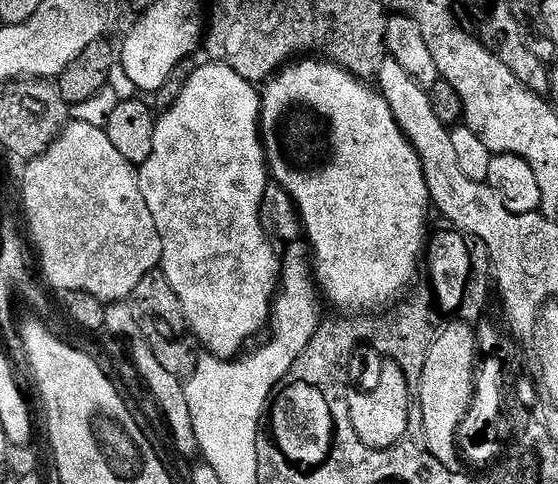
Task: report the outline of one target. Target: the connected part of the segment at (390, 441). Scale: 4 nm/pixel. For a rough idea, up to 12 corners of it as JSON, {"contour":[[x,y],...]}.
{"contour":[[383,362],[371,391],[353,389],[348,411],[359,441],[387,450],[408,436],[411,381]]}

